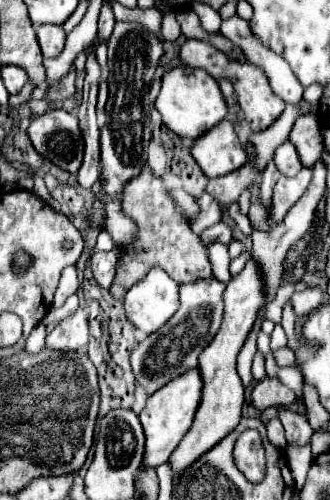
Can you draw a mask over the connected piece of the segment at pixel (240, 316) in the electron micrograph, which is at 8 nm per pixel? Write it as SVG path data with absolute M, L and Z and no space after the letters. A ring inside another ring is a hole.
M248 261L246 267L242 269L242 273L238 277L234 277L224 291L222 327L198 359L200 361L198 369L202 371L202 377L206 383L206 387L202 389L202 403L196 411L190 431L184 435L180 445L170 455L170 463L174 467L174 477L180 475L182 467L188 467L190 463L194 463L194 459L198 459L198 455L204 455L210 447L214 447L214 443L218 443L230 431L234 431L234 427L240 421L242 405L244 405L244 387L242 387L240 375L236 371L236 355L242 349L246 335L250 333L250 327L254 325L258 309L262 307L264 295L262 295L262 279L260 277L262 275L260 275L258 267L252 261Z

